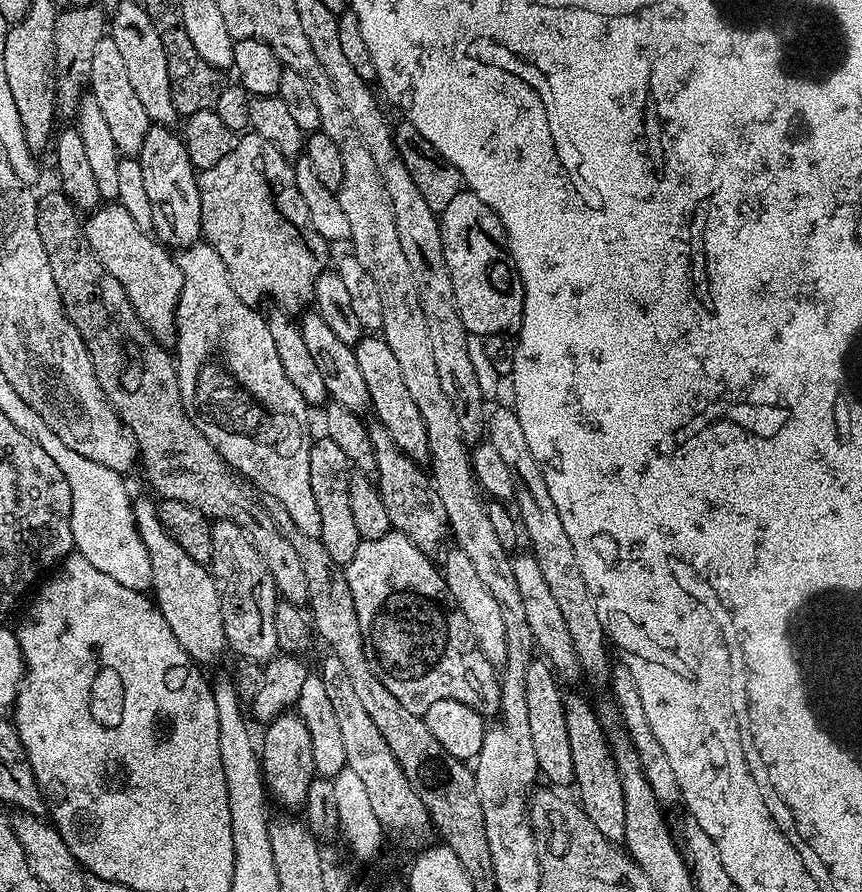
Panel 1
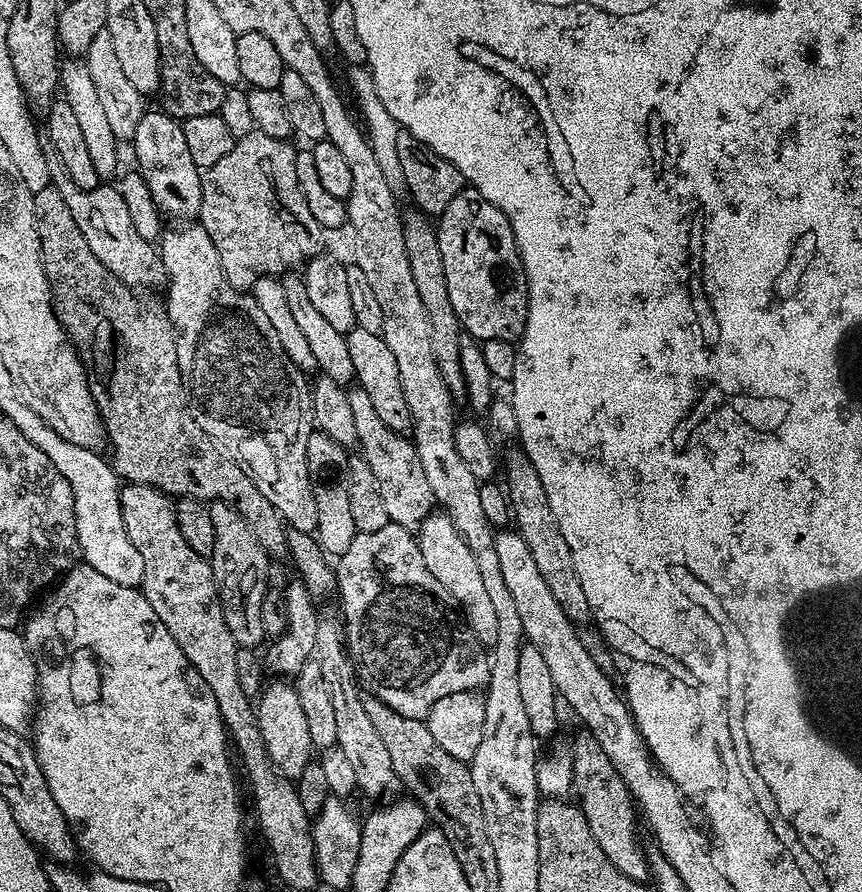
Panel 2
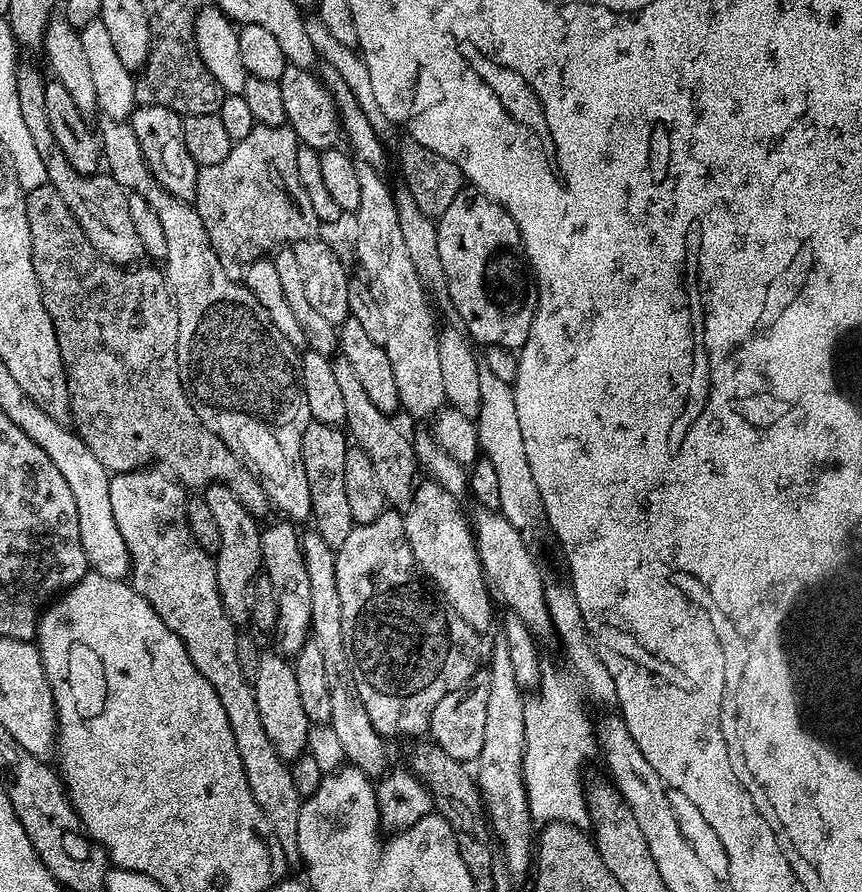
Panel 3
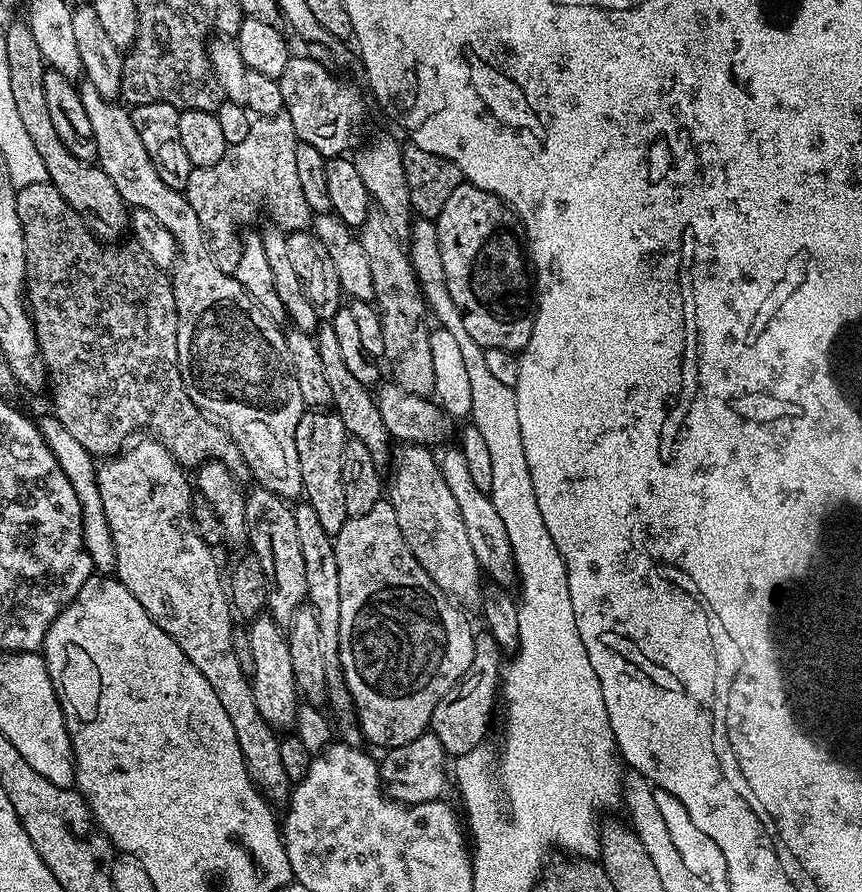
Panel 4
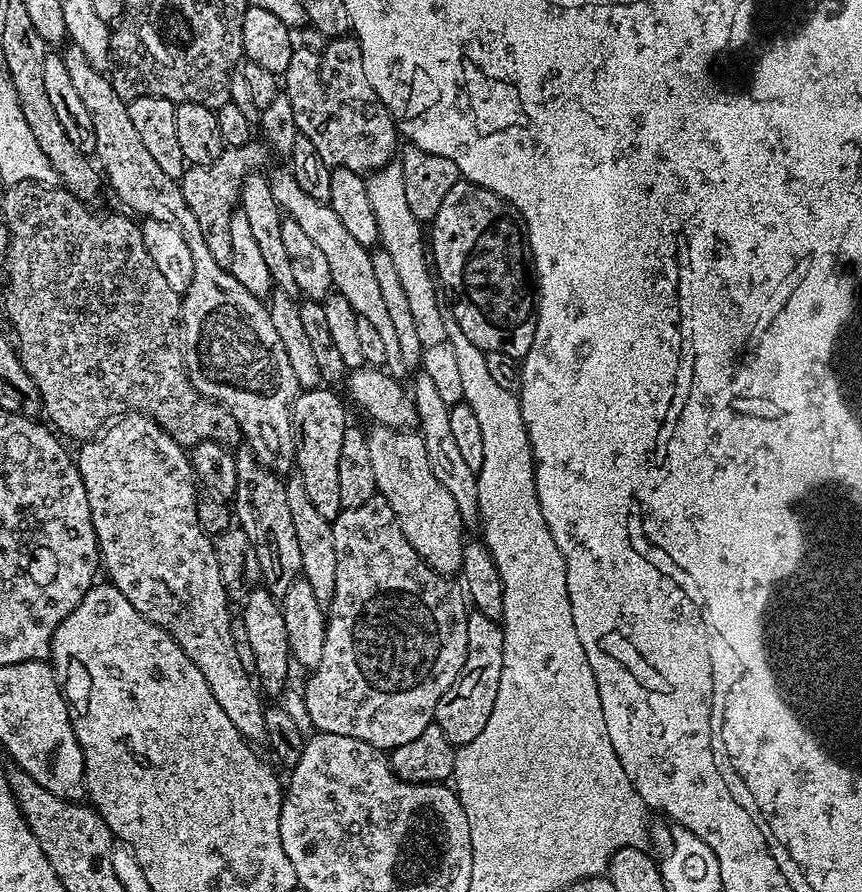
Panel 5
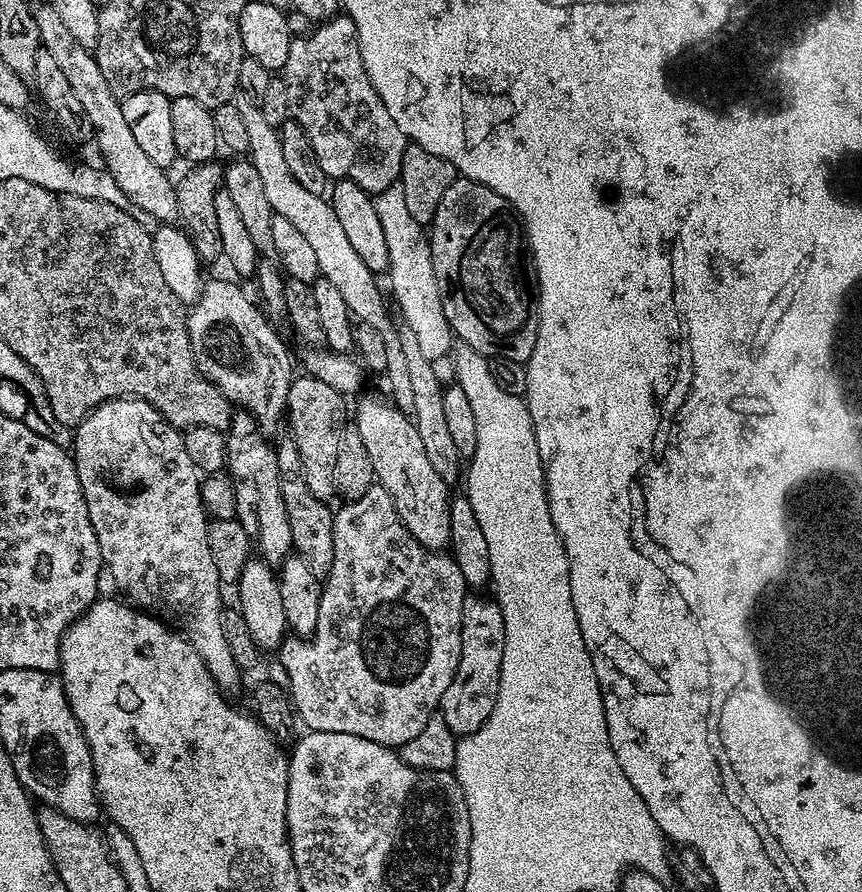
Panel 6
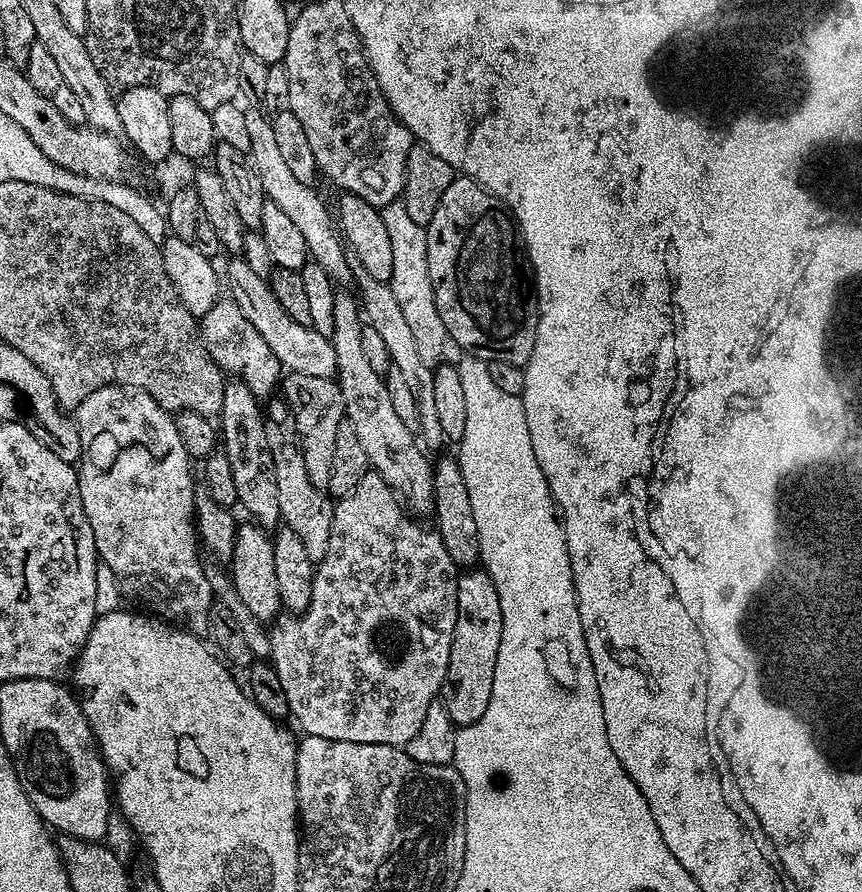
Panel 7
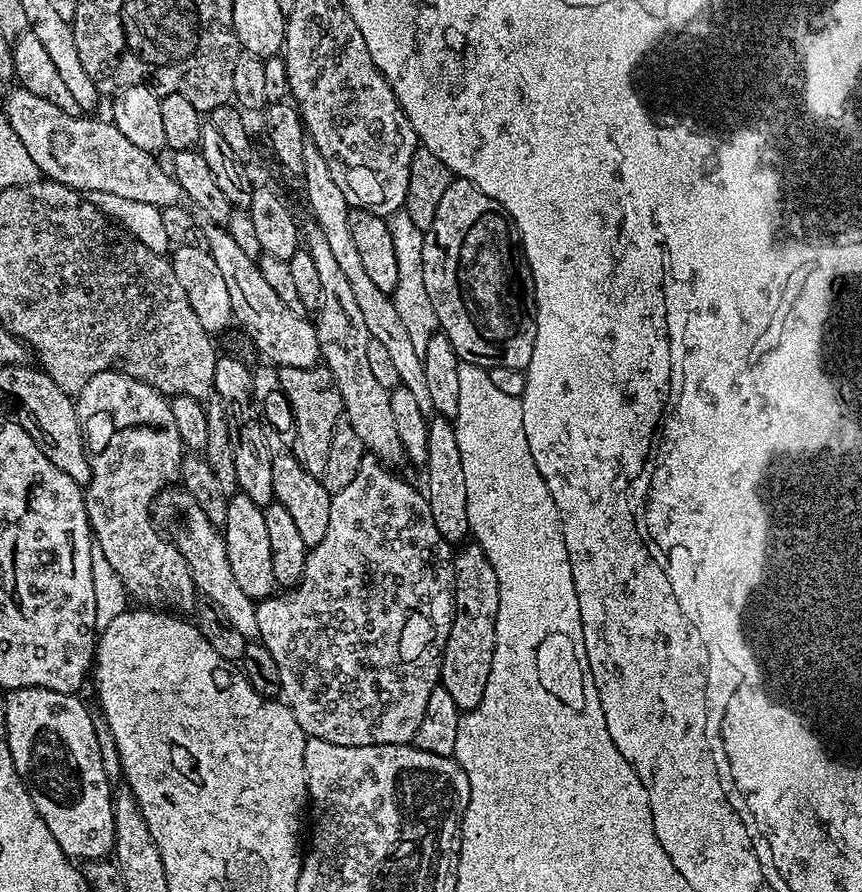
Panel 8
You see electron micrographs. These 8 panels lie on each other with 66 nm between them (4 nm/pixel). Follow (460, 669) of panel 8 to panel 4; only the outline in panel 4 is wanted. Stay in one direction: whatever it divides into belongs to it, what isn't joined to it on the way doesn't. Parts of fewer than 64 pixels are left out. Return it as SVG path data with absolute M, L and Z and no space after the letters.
M484 630L481 633L476 636L477 653L474 662L470 662L470 670L466 670L464 677L443 696L438 706L434 706L430 730L452 758L466 754L485 743L484 735L492 724L492 707L495 704L497 707L498 704L498 677L502 672L502 664L500 668L496 656L500 647L491 632Z

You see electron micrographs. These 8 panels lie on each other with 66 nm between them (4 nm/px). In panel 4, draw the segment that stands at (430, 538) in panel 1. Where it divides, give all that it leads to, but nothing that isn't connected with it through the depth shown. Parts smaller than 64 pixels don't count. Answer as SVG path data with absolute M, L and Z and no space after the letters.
M331 322L321 323L317 327L314 337L319 357L322 358L323 371L326 373L327 383L330 386L331 403L334 405L336 413L342 418L342 426L346 426L349 437L361 440L365 444L366 450L370 450L370 458L374 458L376 465L384 466L384 463L387 460L389 463L390 460L390 448L388 452L390 437L386 430L386 422L382 422L382 414L378 414L375 395L370 391L369 385L358 382L358 378L354 378L354 374L350 374L338 342L338 334L334 334L334 326Z

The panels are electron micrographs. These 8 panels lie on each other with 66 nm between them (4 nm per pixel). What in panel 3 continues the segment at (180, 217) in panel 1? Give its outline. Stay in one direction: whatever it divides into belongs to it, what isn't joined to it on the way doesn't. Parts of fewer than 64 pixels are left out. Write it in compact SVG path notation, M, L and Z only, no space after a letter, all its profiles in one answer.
M149 104L137 106L133 110L130 123L134 130L134 138L138 138L138 146L142 146L144 160L152 171L152 176L174 198L195 201L196 173L198 171L194 158L190 158L190 150L186 150L184 141L184 117L174 110L166 110L162 106Z

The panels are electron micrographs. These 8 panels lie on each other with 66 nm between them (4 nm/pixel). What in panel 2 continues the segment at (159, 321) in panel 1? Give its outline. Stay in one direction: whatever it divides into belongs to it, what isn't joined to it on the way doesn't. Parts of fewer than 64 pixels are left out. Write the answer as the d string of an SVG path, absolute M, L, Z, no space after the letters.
M51 150L46 151L46 166L50 170L51 187L56 188L58 194L62 194L62 202L70 206L70 214L74 214L74 222L78 222L78 230L82 230L82 238L86 238L86 246L90 246L94 258L98 258L98 262L102 262L110 274L132 288L156 290L160 283L161 287L165 283L166 273L157 245L138 234L119 187L108 182L101 182L94 190L82 190L74 186L66 166L62 166Z

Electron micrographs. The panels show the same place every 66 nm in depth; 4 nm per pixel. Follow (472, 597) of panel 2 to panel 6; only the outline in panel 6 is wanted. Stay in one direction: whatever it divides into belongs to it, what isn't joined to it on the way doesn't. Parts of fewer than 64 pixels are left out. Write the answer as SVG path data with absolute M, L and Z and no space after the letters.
M368 396L354 408L354 423L358 426L358 434L366 451L370 453L375 483L383 486L386 494L390 494L406 530L410 530L412 537L423 548L447 549L452 505L449 485L445 484L438 470L430 466L415 420L409 413L401 412L395 404L384 400Z

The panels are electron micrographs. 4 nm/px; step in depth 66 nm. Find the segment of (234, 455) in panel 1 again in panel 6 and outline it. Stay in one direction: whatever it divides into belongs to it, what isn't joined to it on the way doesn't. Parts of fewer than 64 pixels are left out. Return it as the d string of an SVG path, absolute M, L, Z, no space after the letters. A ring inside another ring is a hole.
M44 2L41 8L35 9L38 22L40 43L54 59L58 67L70 81L74 94L86 110L86 118L90 118L90 126L94 133L94 144L100 147L104 155L103 167L118 182L118 187L126 193L130 202L142 206L146 214L150 214L157 222L172 222L178 217L178 198L176 197L176 184L168 177L165 169L154 166L154 161L144 153L134 139L134 130L130 130L130 122L122 115L120 100L110 90L110 82L106 82L106 74L98 70L93 49L82 46L70 30L66 30L62 18L58 18L58 10L54 10L51 3ZM209 279L188 312L188 333L200 373L212 384L216 384L218 390L222 390L222 394L233 405L239 406L245 412L251 412L261 429L269 430L279 420L281 423L285 419L294 371L292 372L292 360L288 357L288 348L284 345L283 338L269 323L261 305L253 300L238 285L231 284L228 280Z

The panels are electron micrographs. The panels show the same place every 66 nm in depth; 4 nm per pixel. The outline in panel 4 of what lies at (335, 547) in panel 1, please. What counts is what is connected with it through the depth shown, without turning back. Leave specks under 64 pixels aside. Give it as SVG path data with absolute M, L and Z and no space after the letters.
M309 407L302 418L298 418L298 430L294 430L294 446L298 446L298 463L302 469L303 499L314 506L326 534L334 538L349 518L346 498L342 494L342 450L346 450L349 438L346 426L342 426L342 418L327 407Z

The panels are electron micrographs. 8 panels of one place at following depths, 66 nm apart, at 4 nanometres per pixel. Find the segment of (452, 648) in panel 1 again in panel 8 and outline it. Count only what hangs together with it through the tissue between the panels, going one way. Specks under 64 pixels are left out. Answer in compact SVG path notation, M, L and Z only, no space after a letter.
M365 455L362 466L358 466L358 474L354 474L354 482L350 486L342 486L342 490L332 493L330 502L330 526L318 546L309 548L306 558L306 570L302 570L302 578L293 587L277 591L256 605L256 632L259 643L265 644L278 666L280 679L280 696L283 703L298 718L298 726L302 726L305 737L322 738L338 746L374 746L375 744L406 744L412 741L418 730L418 722L422 722L422 714L426 714L426 702L430 698L430 690L440 684L440 667L444 657L446 638L450 634L452 614L456 607L456 571L452 565L453 545L438 534L438 526L434 526L434 517L430 514L428 499L423 491L412 484L407 484L400 476L395 476L391 467L385 466L375 456Z

